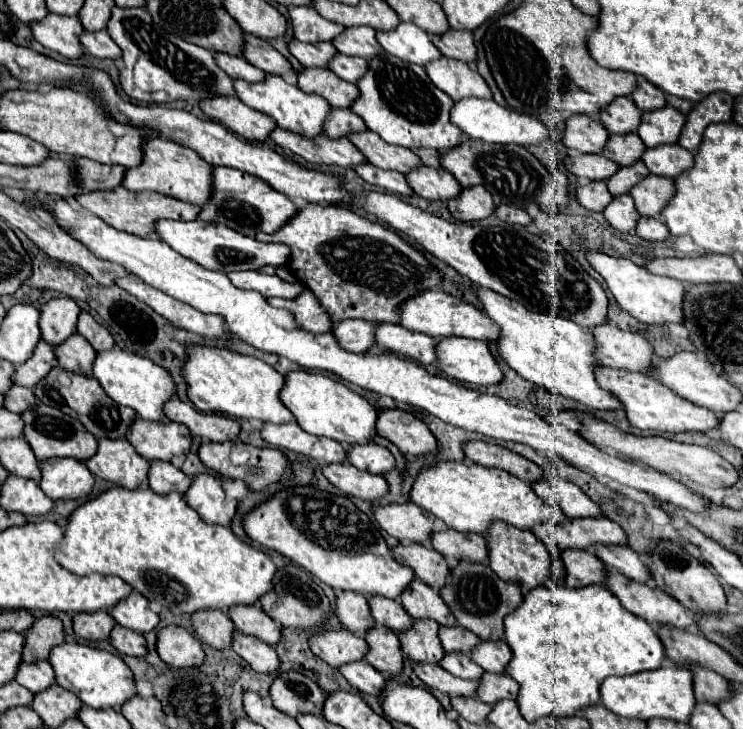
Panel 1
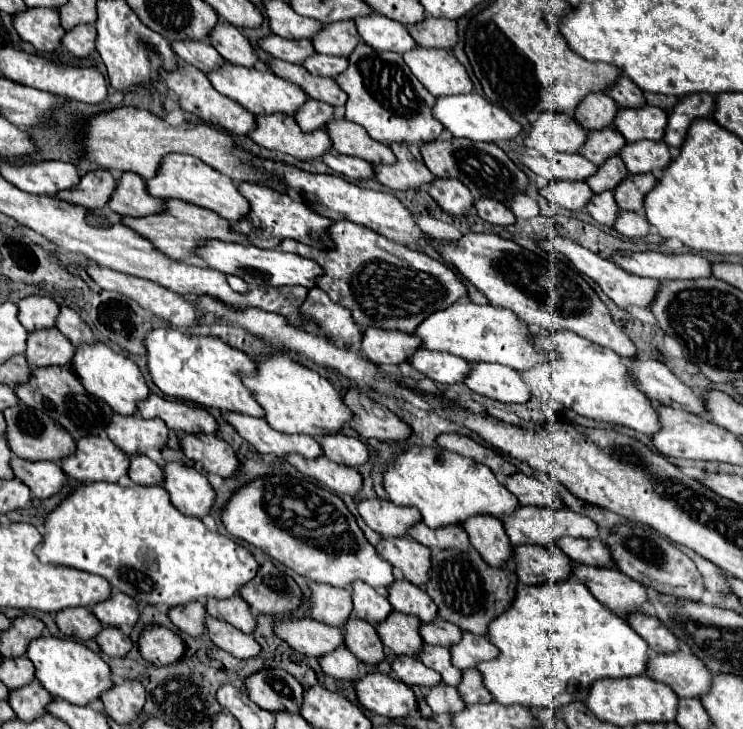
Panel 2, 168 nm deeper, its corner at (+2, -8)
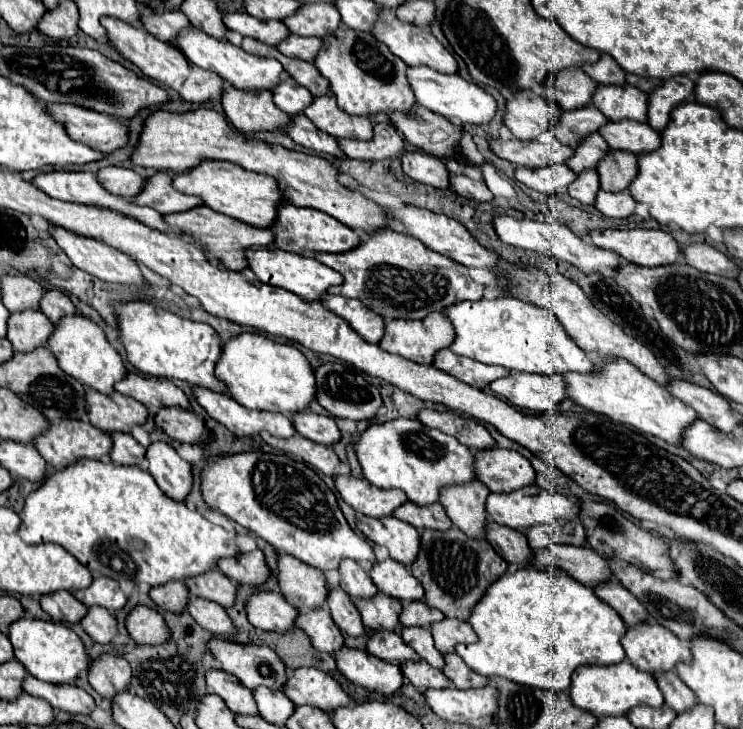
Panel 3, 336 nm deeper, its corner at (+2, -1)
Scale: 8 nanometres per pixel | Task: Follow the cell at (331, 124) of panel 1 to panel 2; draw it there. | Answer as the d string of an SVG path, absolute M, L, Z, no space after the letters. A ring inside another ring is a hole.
M308 99L306 105L294 115L294 119L296 119L296 123L300 125L302 131L314 133L316 129L324 129L330 121L334 121L338 117L334 115L334 107L332 105Z

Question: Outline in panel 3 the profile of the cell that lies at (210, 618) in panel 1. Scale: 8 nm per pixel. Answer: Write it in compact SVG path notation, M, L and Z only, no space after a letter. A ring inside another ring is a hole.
M166 582L166 586L150 588L150 598L164 610L182 612L188 602L188 590L184 582Z

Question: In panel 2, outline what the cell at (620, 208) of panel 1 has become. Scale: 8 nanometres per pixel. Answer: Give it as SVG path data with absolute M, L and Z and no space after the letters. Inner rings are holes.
M608 191L608 193L600 193L600 195L594 195L590 199L590 203L586 205L588 213L600 223L600 225L606 225L606 227L614 227L614 221L620 213L618 209L618 203L614 201L614 193Z

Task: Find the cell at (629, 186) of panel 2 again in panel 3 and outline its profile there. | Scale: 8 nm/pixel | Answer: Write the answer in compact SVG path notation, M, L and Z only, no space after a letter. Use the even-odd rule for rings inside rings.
M610 150L602 162L598 162L596 172L600 178L600 188L608 192L626 190L630 180L636 176L636 154L630 154L626 150Z

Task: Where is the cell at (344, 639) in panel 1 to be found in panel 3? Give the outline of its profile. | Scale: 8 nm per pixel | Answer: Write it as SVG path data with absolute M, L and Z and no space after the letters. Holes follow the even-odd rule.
M258 590L248 596L244 608L254 628L270 632L288 632L296 626L298 610L290 606L278 592Z

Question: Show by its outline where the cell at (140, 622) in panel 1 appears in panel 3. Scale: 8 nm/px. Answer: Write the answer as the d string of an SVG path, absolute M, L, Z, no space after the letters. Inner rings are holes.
M94 576L92 584L88 588L72 592L72 594L76 600L80 600L86 606L104 606L110 612L116 612L116 610L124 608L124 604L126 604L126 596L118 588L118 582L114 582L112 578L106 578L106 576Z

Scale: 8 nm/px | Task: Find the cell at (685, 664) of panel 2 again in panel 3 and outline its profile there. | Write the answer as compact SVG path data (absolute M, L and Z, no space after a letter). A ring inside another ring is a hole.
M642 622L628 628L622 636L622 646L630 662L650 674L674 670L678 662L690 660L690 648L658 624Z

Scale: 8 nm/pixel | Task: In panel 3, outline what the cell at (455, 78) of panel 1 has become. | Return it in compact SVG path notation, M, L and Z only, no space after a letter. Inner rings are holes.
M378 8L378 12L382 12L382 22L378 22L378 26L374 26L372 34L390 48L390 52L398 58L402 58L406 64L410 66L430 66L442 74L454 74L458 70L456 60L452 58L452 54L430 34L428 28L420 28L420 26L410 26L408 22L402 22L396 18L396 14L392 10L386 8Z

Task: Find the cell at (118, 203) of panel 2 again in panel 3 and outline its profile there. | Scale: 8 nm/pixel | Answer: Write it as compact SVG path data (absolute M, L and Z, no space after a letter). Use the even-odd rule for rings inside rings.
M158 172L156 176L148 178L144 184L144 190L132 198L132 202L140 206L150 206L158 210L160 214L172 214L172 212L186 212L192 208L202 206L204 202L196 196L178 192L172 188L172 178L164 172Z

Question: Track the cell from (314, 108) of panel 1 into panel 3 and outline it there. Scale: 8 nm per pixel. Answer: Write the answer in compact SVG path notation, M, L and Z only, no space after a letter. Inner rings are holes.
M188 26L186 30L180 30L180 34L176 36L176 46L186 54L186 58L190 62L194 62L196 66L202 66L204 70L212 70L216 72L222 80L234 84L240 90L270 90L272 86L276 86L280 82L280 76L284 72L282 64L274 58L258 58L252 56L248 52L244 52L242 48L226 42L226 40L218 40L208 36L206 32Z

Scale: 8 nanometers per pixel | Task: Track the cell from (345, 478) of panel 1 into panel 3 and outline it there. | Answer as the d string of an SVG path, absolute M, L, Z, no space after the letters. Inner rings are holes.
M260 434L260 436L272 448L282 450L286 454L296 454L304 462L308 462L308 464L316 466L318 470L322 470L326 476L334 476L336 468L340 466L340 460L338 460L338 456L334 454L332 448L316 444L312 440L306 440L300 434L294 434L294 438L274 438L272 434Z

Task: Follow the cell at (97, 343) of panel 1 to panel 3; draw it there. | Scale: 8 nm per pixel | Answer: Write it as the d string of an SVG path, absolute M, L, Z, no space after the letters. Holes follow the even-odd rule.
M56 288L44 292L42 302L40 302L40 310L42 310L42 314L48 316L50 322L58 322L62 316L76 312L70 298L66 294L62 294L60 290L56 290Z

